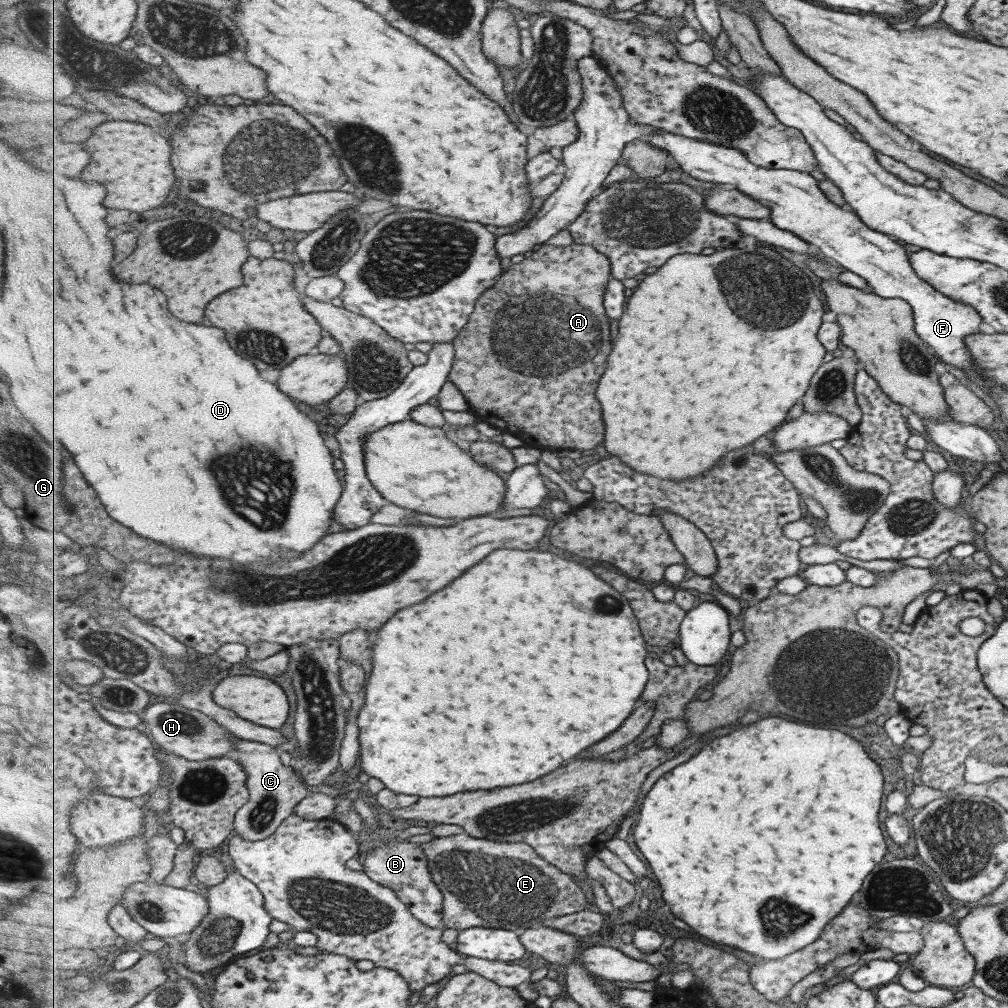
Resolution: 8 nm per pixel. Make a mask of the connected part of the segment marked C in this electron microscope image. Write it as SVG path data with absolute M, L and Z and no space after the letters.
M237 737L234 740L234 750L235 759L242 763L249 774L247 783L250 789L250 800L238 812L235 831L237 836L243 836L251 842L264 840L271 837L287 818L294 815L295 807L310 795L311 790L301 784L297 770L291 764L285 766L281 762L280 750L274 746Z

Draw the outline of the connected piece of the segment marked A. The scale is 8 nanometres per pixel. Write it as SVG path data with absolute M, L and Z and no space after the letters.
M573 241L567 247L553 247L543 244L536 252L533 251L530 257L525 258L521 263L512 264L503 274L502 278L489 290L479 297L470 322L464 329L454 346L456 356L454 368L451 371L449 380L454 382L459 391L465 396L470 404L471 410L480 420L486 421L489 425L499 430L510 432L519 437L525 444L533 447L540 447L548 450L559 450L564 448L591 450L605 442L605 424L603 424L602 402L598 398L599 378L603 376L607 368L607 358L611 354L611 319L608 317L606 306L606 290L608 282L612 279L613 263L610 258L588 244L577 244Z

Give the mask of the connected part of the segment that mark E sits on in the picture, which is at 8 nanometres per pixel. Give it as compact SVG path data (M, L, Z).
M464 832L456 836L436 838L422 844L434 882L445 894L445 927L457 931L473 927L516 931L522 935L529 927L540 926L548 918L562 917L584 911L587 896L575 878L542 858L529 843L496 842L471 837Z

